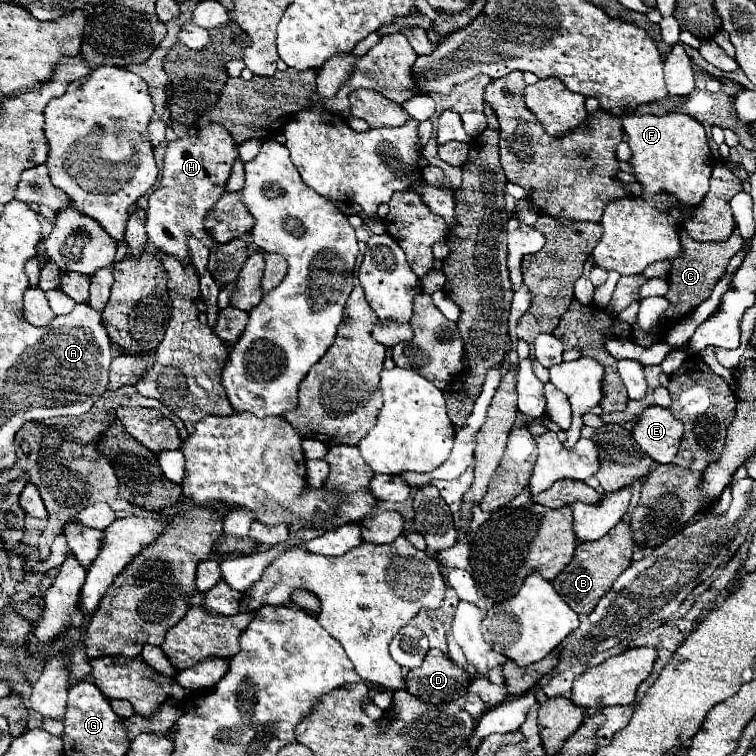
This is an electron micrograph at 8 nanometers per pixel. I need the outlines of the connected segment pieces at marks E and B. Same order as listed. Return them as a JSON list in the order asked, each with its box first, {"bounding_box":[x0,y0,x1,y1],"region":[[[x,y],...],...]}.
[{"bounding_box":[632,405,684,463],"region":[[[652,405],[642,411],[632,427],[632,437],[658,463],[670,463],[678,453],[684,427],[668,409]]]},{"bounding_box":[552,521,634,613],"region":[[[618,521],[618,525],[614,529],[610,529],[610,533],[606,533],[602,539],[578,543],[572,561],[552,581],[552,585],[576,613],[590,613],[594,609],[596,601],[616,581],[616,577],[632,563],[632,551],[634,551],[634,539],[630,533],[630,523]]]}]

